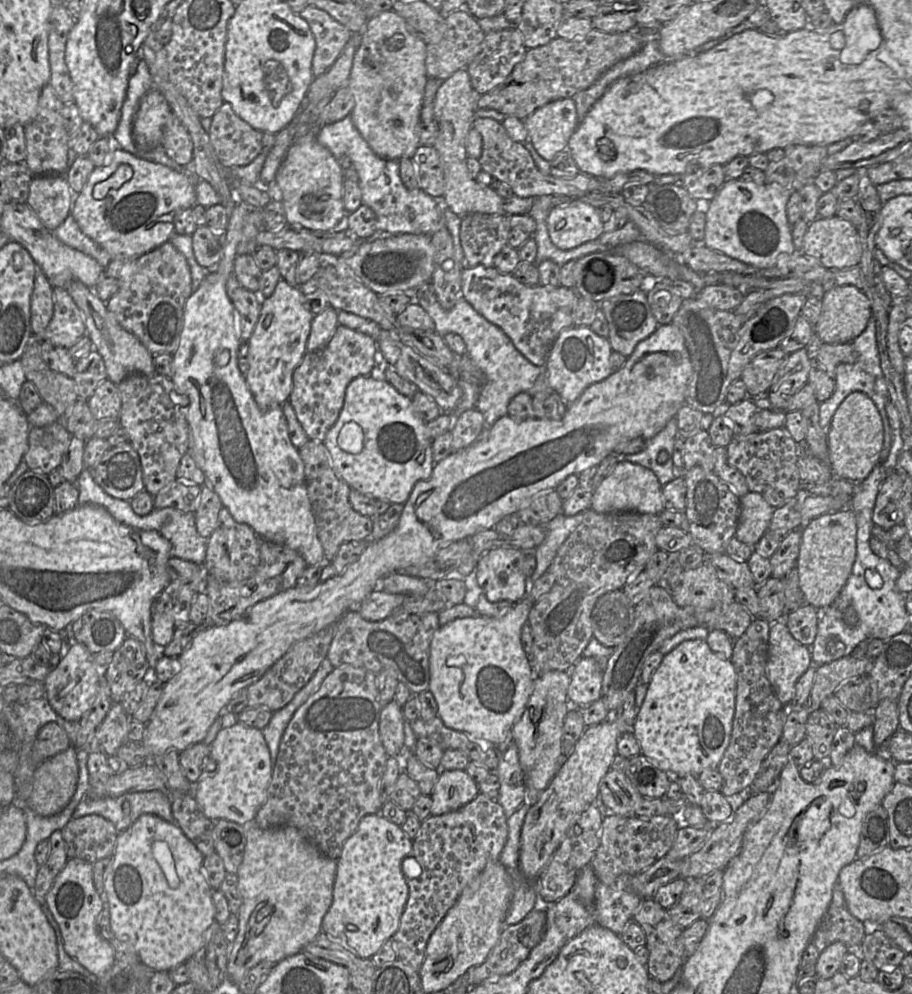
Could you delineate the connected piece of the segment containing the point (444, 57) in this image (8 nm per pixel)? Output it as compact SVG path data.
M465 8L446 15L445 24L446 31L441 41L427 44L425 66L428 78L448 79L454 72L466 69L482 48L486 32L479 26L477 19Z

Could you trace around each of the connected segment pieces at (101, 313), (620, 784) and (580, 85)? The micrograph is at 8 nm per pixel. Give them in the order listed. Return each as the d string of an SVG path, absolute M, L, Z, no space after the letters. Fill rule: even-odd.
M73 280L67 286L67 291L83 314L86 334L91 339L93 348L101 355L109 380L118 385L130 374L140 373L148 376L156 374L154 355L134 334L119 324L114 314L107 309L106 303L96 294L94 288L87 287L78 280Z
M612 769L601 780L598 796L607 811L619 816L634 816L634 810L643 798L624 771Z
M593 28L586 36L573 40L557 36L548 44L527 49L524 58L503 84L477 96L476 106L524 120L551 101L573 98L576 93L589 88L616 63L635 54L646 39L644 31L639 28L618 33L606 33Z

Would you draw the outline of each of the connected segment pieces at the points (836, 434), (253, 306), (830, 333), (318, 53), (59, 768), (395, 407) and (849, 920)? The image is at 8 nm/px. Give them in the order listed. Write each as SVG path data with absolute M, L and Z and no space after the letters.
M863 392L850 393L837 408L828 430L830 468L834 474L853 483L864 480L879 463L884 443L884 427L881 415L874 402Z
M240 286L233 291L231 300L238 312L242 341L247 342L258 322L262 298L259 294Z
M853 285L827 286L821 302L821 314L814 330L823 343L853 341L864 331L872 316L868 298Z
M306 6L299 16L308 23L316 42L312 74L317 77L337 60L354 34L326 11L315 6Z
M71 745L36 767L32 777L32 791L25 805L41 816L52 816L61 812L73 797L78 778L77 748Z
M378 368L375 373L359 376L348 384L341 412L327 431L323 443L335 472L352 489L392 504L404 504L415 483L432 475L435 464L431 445L433 439L426 424L415 411L412 399L400 394L382 377Z
M836 885L831 903L810 943L820 954L831 944L841 942L848 948L848 952L864 960L860 947L865 936L863 923L850 914L843 892L840 886Z

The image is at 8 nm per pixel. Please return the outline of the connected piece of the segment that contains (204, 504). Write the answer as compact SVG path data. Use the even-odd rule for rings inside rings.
M205 483L199 497L199 506L196 509L195 520L198 533L208 539L217 527L219 512L223 507L219 495Z

